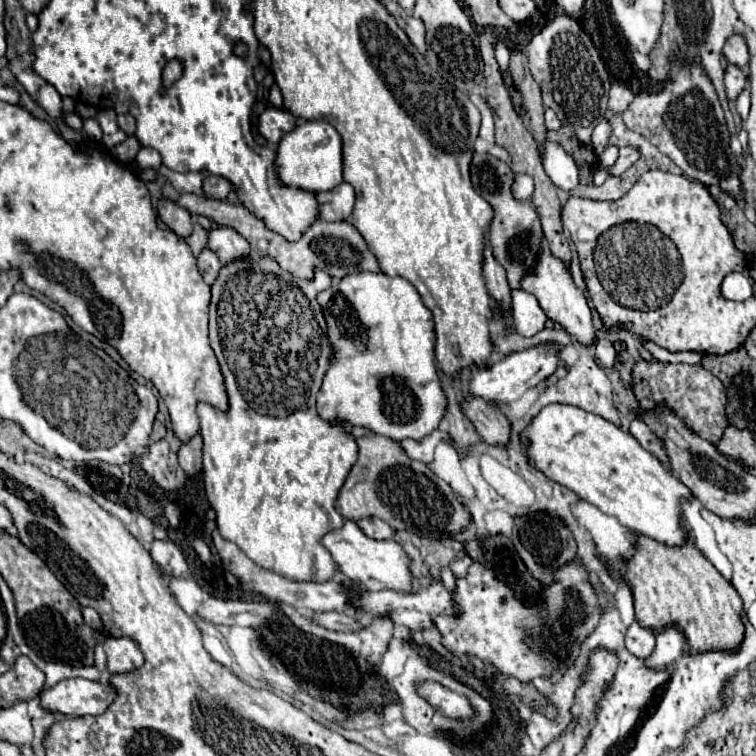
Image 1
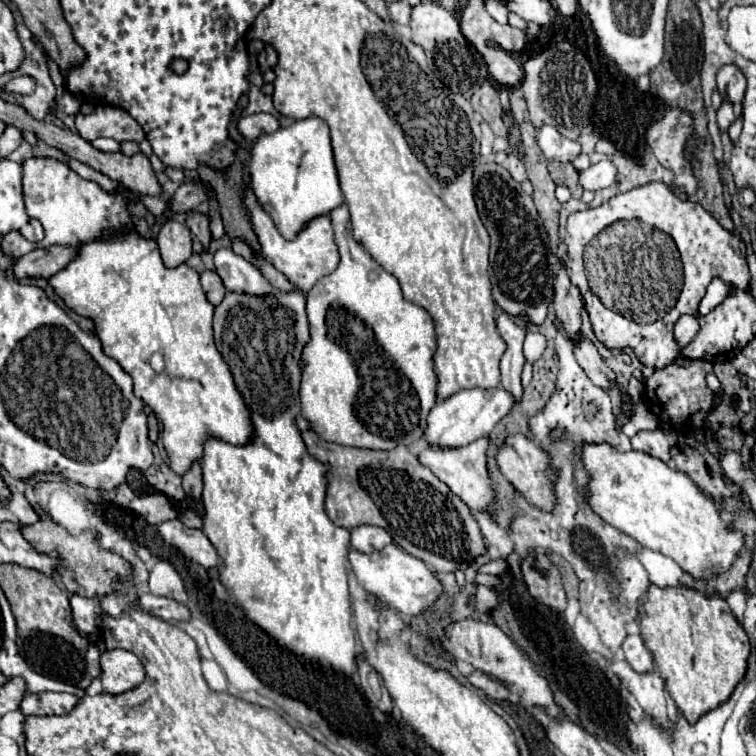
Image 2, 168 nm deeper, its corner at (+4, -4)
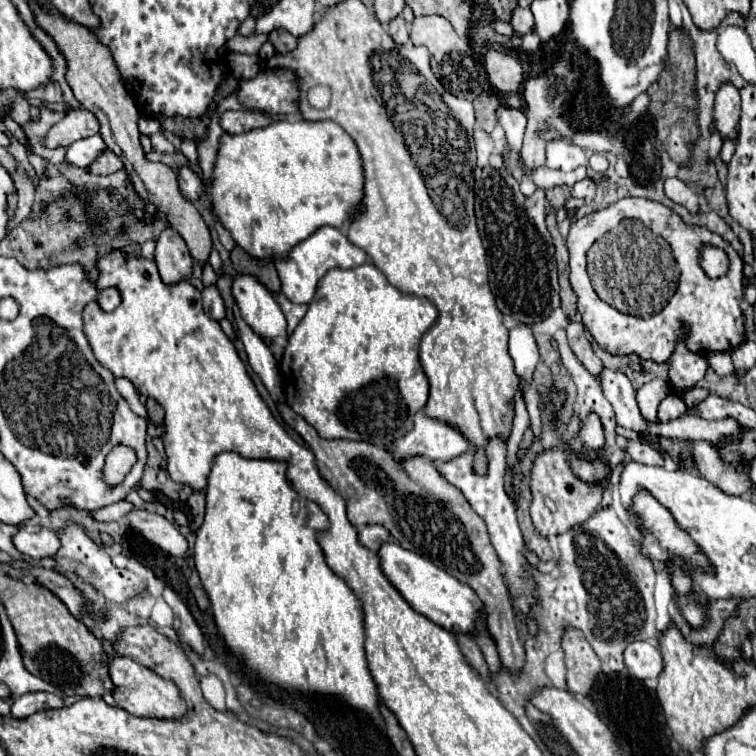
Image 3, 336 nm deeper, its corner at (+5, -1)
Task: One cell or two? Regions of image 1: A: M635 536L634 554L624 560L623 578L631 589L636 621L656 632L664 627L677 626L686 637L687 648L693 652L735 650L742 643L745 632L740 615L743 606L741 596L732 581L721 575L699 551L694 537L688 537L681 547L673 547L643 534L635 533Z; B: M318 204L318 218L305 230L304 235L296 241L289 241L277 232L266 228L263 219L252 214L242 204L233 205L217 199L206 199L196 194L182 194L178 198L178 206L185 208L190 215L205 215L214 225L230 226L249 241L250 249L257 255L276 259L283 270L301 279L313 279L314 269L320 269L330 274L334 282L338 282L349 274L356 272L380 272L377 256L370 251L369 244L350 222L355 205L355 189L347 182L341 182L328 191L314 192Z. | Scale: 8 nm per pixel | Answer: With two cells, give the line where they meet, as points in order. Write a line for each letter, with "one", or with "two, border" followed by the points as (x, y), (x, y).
A: one
B: two, border (318, 216), (320, 219), (326, 220), (347, 219), (349, 221)

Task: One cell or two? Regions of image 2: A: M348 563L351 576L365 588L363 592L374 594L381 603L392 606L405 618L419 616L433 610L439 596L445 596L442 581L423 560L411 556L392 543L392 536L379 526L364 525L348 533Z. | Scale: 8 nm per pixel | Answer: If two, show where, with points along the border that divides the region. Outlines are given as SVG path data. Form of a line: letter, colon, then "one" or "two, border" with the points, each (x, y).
A: two, border (391, 543), (389, 542), (380, 549), (368, 553), (350, 549)

